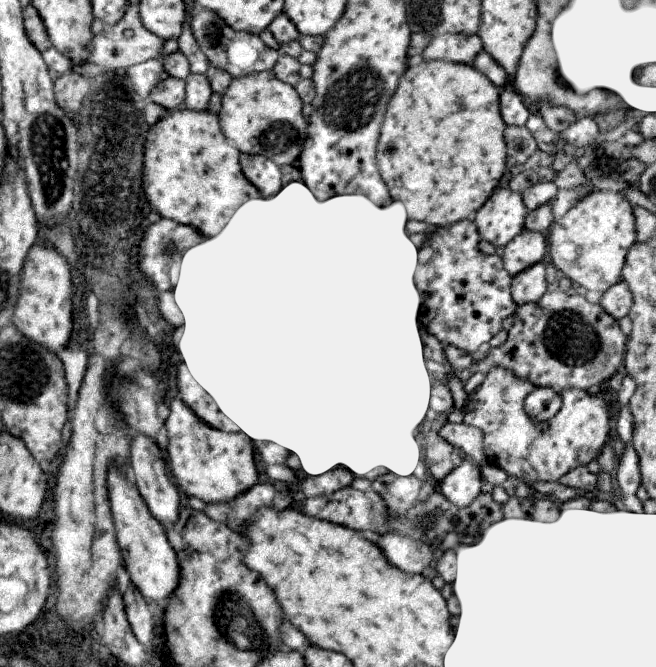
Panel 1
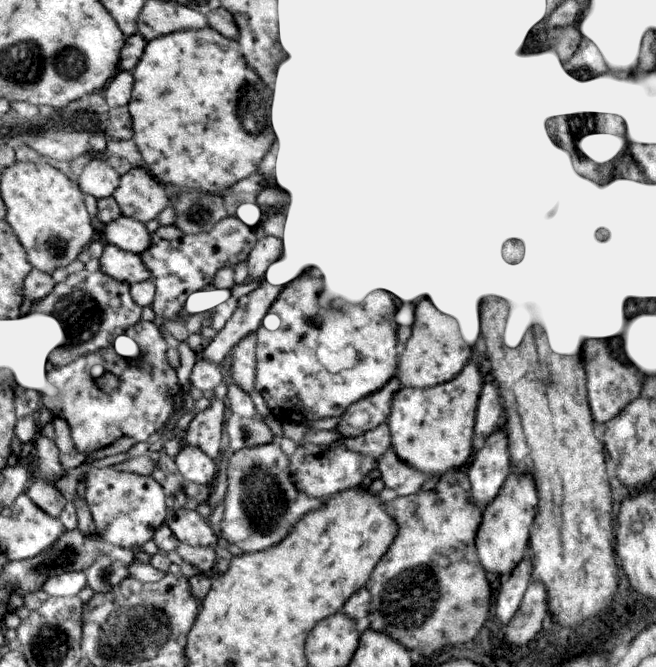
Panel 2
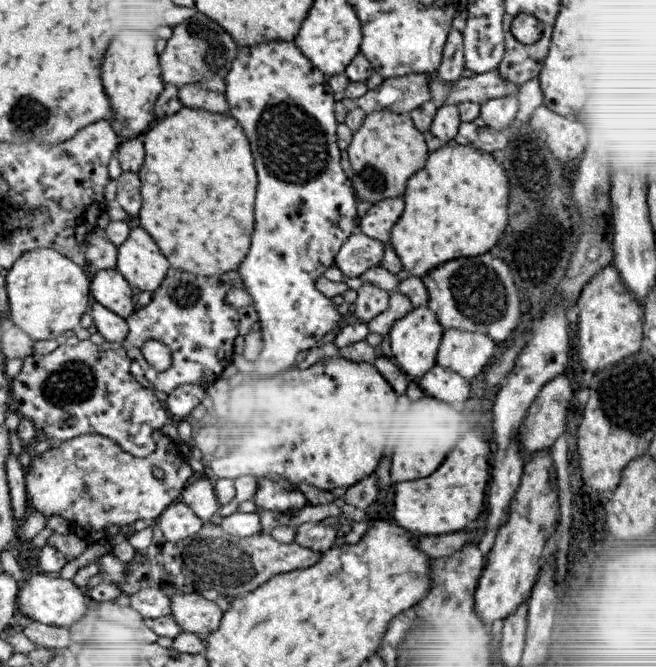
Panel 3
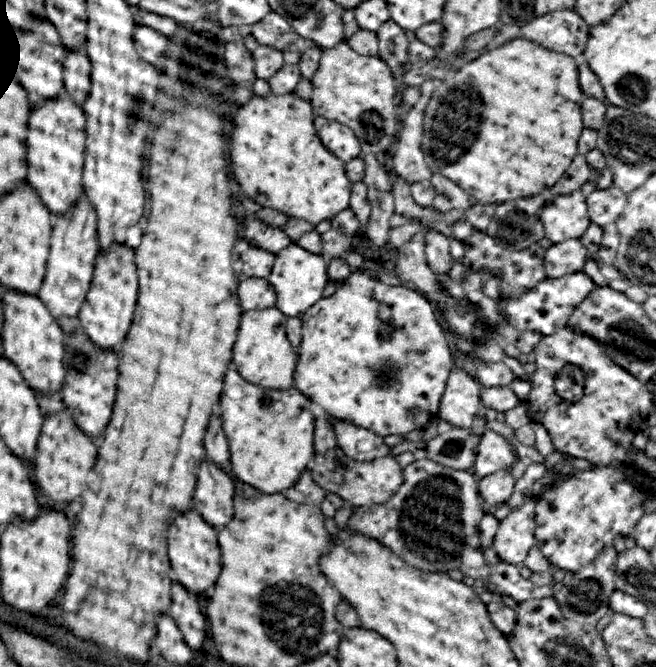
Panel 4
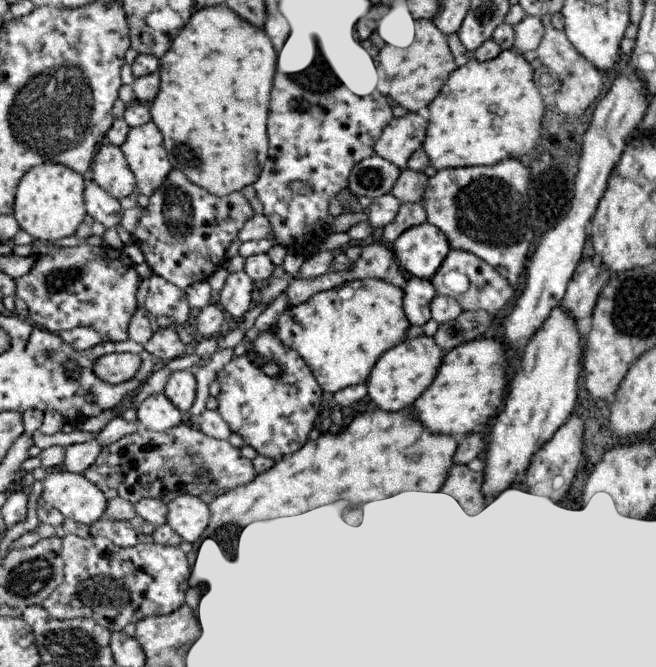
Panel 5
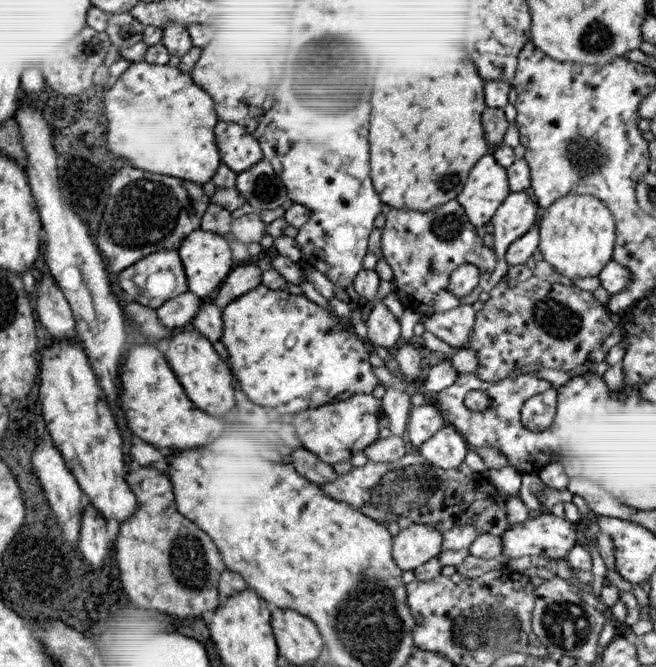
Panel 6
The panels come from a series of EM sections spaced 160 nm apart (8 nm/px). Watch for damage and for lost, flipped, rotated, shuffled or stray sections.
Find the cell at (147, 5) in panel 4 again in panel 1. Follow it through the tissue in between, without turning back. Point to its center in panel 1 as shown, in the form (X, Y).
(119, 47)

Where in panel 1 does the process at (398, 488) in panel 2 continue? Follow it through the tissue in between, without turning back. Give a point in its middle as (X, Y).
(234, 512)

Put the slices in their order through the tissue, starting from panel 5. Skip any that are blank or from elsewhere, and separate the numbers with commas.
5, 6, 3, 1, 2, 4

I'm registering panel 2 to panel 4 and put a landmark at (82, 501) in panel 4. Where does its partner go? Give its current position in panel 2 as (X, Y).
(614, 502)

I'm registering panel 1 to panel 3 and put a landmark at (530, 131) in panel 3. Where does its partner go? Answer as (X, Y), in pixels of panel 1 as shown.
(110, 89)

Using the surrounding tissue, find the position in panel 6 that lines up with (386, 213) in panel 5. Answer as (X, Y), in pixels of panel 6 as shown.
(242, 224)

